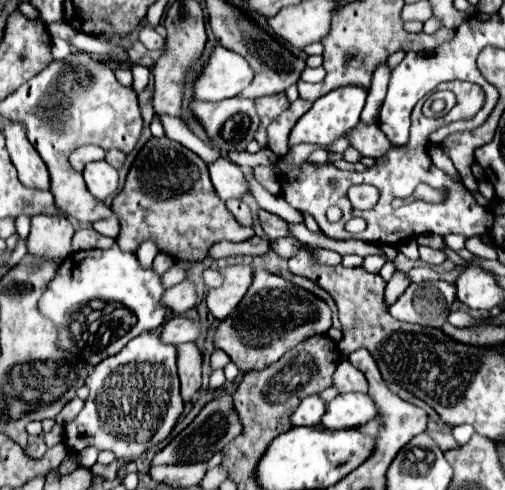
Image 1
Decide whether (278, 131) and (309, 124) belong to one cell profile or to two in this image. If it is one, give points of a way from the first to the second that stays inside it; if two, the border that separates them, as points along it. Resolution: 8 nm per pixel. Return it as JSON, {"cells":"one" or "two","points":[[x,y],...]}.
{"cells":"two","points":[[290,147],[289,136],[291,130],[293,130],[295,124],[297,124],[297,122],[308,112],[308,109],[312,106],[312,103]]}

